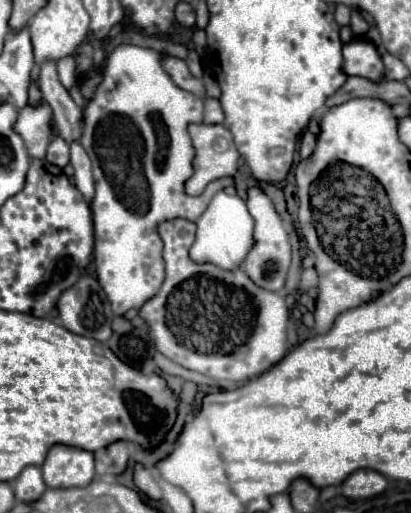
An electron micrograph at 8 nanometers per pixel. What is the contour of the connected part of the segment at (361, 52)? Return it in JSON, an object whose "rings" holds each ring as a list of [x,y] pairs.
{"rings":[[[355,40],[351,44],[343,46],[343,70],[349,76],[363,76],[363,78],[373,78],[375,82],[381,80],[383,76],[383,62],[381,56],[377,54],[375,46],[367,40]]]}

